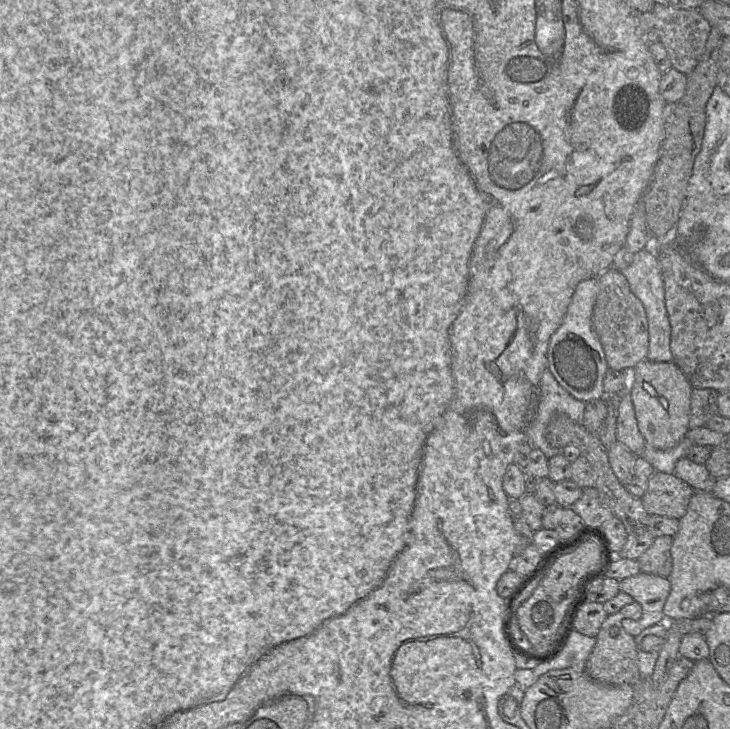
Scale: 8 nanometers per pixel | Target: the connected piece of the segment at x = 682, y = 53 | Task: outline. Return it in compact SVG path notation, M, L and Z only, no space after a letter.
M655 3L653 10L655 16L655 26L658 30L660 42L667 51L672 67L689 75L699 63L710 34L711 25L699 12L699 9L678 9L669 5Z

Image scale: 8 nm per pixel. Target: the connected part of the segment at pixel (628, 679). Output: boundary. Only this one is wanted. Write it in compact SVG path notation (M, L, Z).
M634 601L606 617L595 637L595 645L585 664L584 672L591 679L604 685L635 685L642 678L638 668L639 649L635 638L628 634L621 624L623 619L638 620L641 616L642 607Z

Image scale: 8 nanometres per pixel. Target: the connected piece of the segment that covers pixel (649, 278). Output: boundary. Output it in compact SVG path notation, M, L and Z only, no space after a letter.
M651 248L643 249L634 254L630 265L620 270L627 279L632 293L641 301L648 322L647 359L653 362L673 362L670 349L671 326L665 305L665 289L661 266Z

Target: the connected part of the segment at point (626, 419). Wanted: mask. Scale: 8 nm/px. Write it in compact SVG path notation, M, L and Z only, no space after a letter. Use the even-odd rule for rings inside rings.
M629 391L621 394L617 411L616 441L626 445L635 455L640 456L646 443L639 431Z

